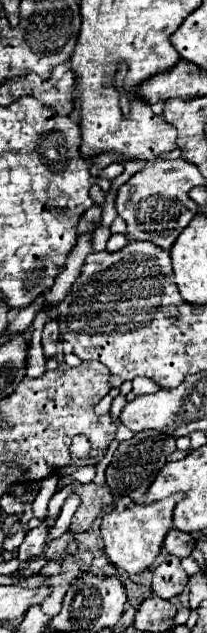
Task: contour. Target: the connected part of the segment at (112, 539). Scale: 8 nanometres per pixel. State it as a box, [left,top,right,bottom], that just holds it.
[102,493,184,573]

